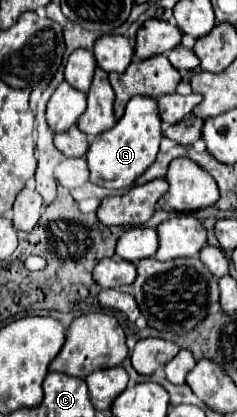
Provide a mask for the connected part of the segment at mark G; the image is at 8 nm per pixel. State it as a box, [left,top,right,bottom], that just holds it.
[86,96,162,190]

